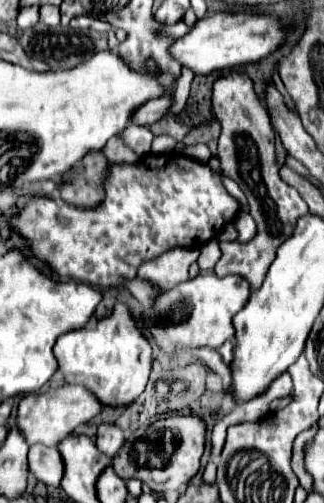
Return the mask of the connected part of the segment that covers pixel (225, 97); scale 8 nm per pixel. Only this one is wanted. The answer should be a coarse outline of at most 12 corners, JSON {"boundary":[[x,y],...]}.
{"boundary":[[252,80],[214,82],[218,162],[248,196],[258,236],[226,242],[216,276],[252,290],[308,206],[280,178]]}

